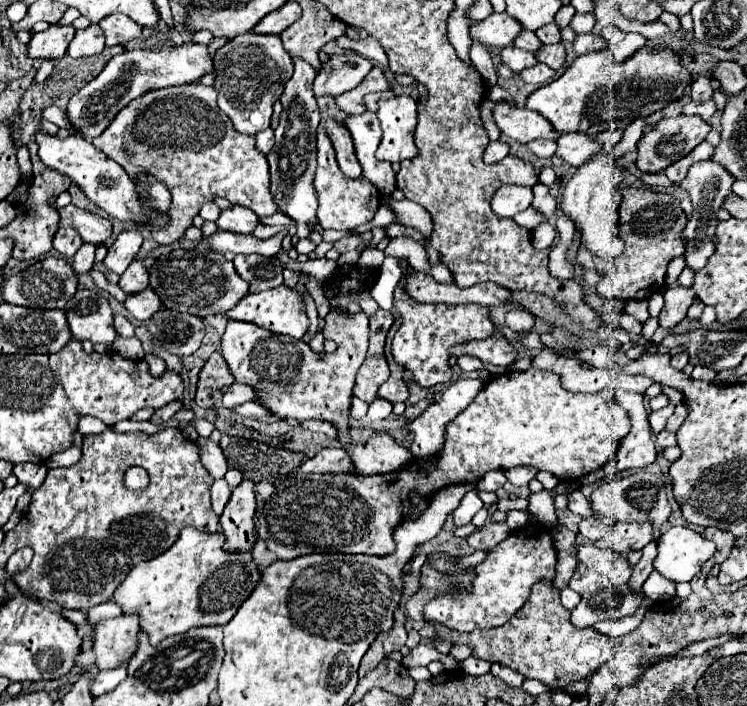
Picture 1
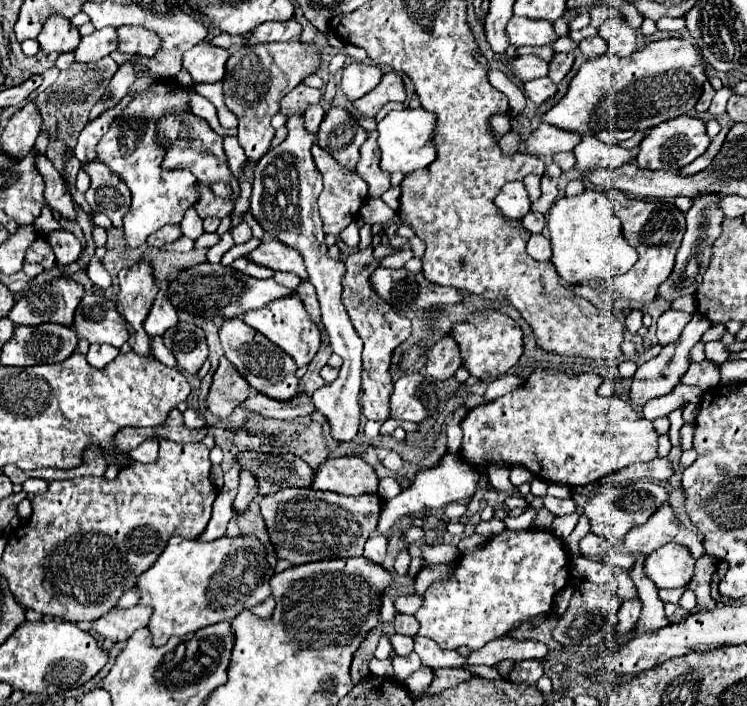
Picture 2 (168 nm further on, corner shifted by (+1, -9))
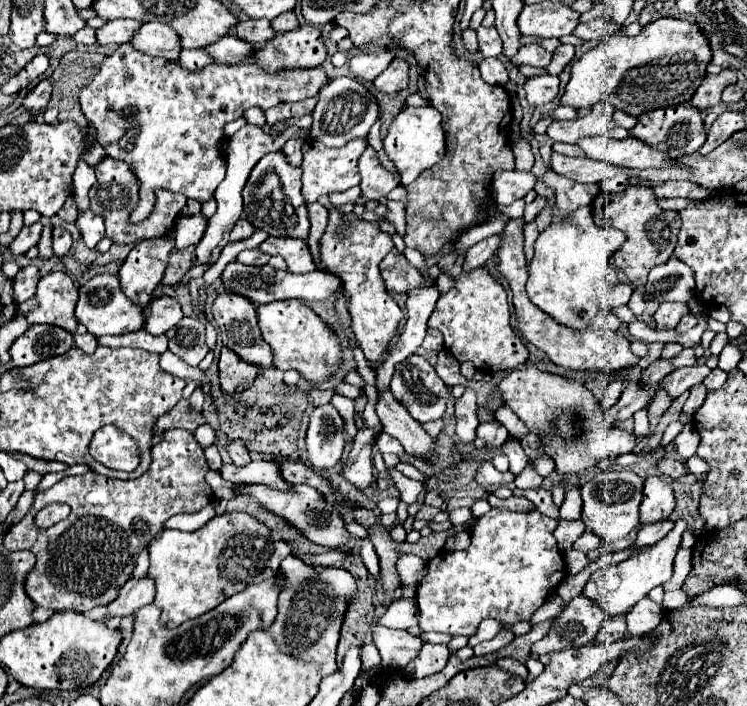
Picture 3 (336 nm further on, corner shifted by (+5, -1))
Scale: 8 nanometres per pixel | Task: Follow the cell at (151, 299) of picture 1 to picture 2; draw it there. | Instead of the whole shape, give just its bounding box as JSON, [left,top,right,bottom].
[144,297,178,335]

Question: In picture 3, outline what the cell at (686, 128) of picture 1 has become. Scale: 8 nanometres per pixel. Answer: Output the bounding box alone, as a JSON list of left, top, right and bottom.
[630,103,706,157]

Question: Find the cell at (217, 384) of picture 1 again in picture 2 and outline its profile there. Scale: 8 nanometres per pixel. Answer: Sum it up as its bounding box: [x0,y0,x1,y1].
[206,357,250,419]

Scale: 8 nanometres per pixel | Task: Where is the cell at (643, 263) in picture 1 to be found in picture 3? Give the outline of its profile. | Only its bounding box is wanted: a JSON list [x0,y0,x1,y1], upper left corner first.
[592,185,680,289]

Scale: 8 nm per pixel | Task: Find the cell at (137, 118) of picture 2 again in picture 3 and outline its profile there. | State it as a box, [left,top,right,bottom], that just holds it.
[80,43,328,221]

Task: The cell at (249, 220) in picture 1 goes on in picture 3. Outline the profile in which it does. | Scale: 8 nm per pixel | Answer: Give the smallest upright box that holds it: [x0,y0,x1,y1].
[230,219,256,241]

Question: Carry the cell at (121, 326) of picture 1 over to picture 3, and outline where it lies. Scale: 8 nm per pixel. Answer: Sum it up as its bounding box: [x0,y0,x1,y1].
[74,209,104,247]

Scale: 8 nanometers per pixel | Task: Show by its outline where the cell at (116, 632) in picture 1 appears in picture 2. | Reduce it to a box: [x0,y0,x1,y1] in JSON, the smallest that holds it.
[90,605,152,643]

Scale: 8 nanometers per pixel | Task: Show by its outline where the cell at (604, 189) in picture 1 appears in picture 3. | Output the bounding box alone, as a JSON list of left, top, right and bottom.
[526,207,624,331]

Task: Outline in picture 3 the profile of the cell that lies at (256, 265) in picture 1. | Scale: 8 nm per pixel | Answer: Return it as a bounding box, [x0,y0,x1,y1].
[238,249,268,265]

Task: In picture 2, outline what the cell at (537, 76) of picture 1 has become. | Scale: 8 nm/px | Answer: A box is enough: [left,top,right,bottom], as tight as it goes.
[524,77,556,105]

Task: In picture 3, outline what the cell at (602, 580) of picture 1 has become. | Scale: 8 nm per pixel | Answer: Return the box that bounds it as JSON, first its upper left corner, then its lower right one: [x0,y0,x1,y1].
[530,595,604,655]

